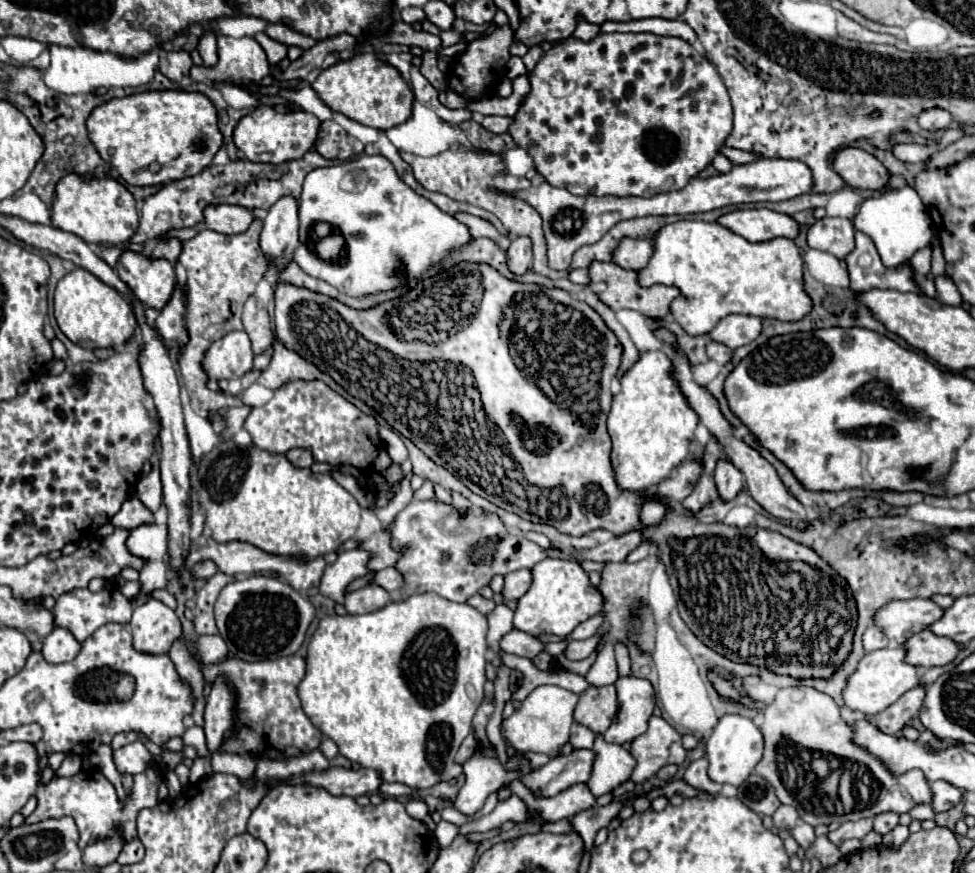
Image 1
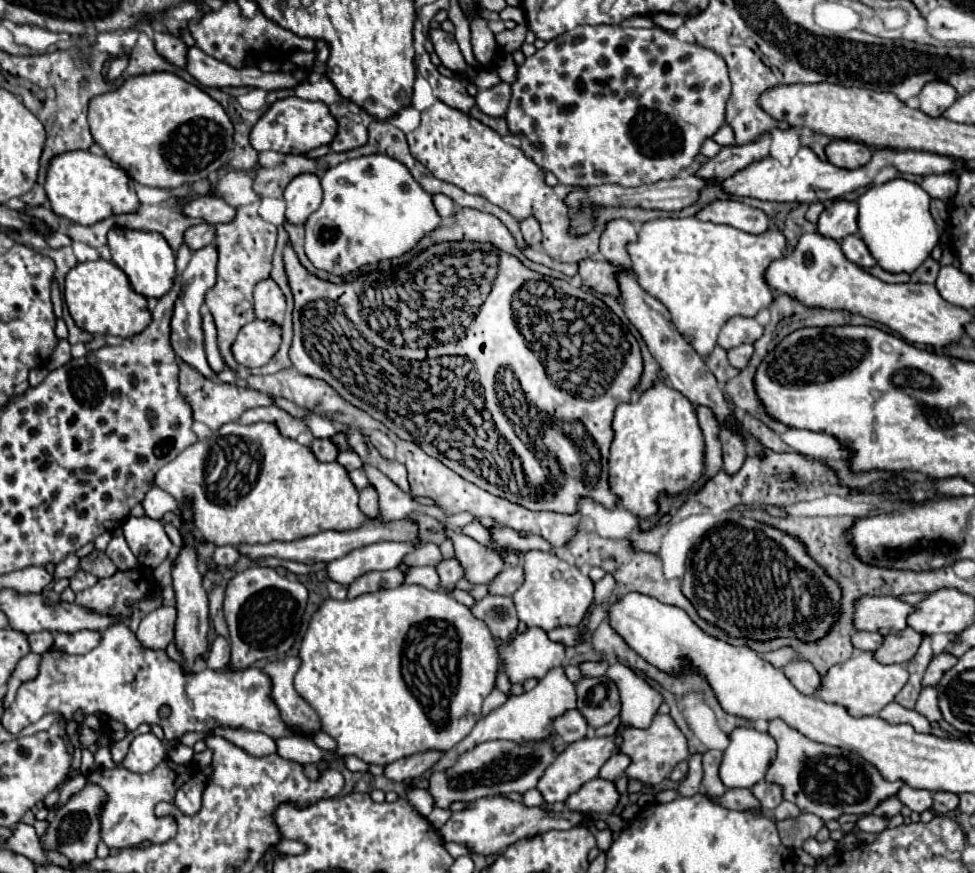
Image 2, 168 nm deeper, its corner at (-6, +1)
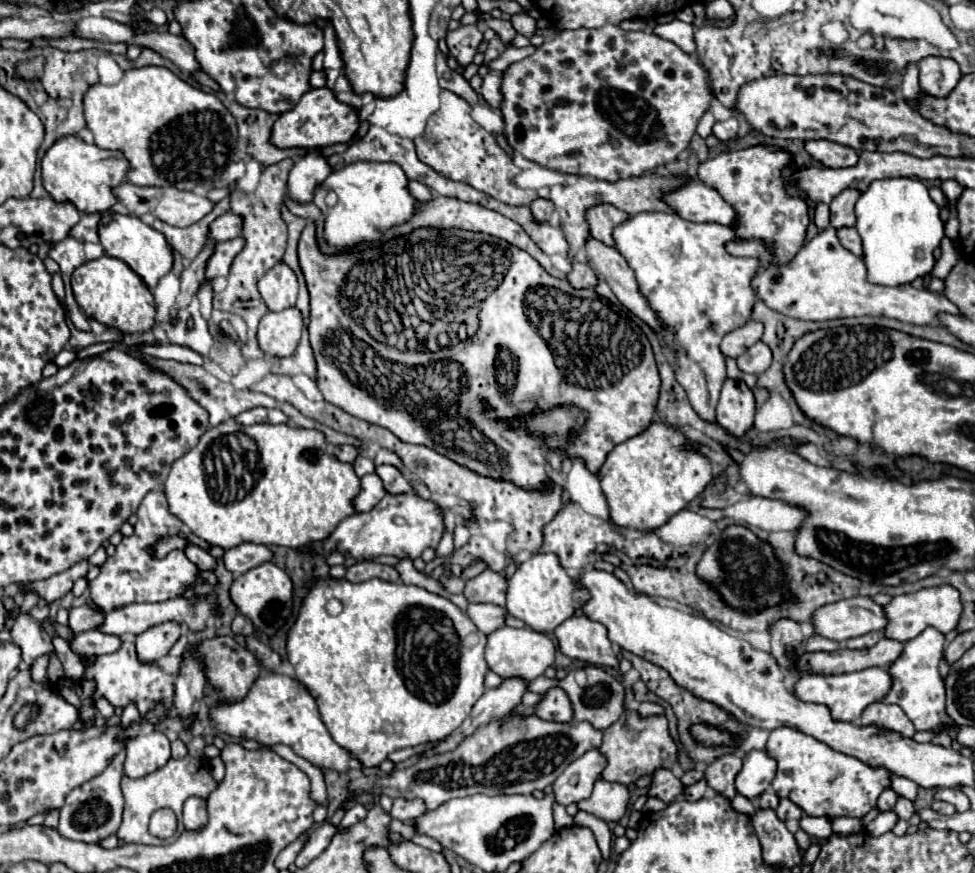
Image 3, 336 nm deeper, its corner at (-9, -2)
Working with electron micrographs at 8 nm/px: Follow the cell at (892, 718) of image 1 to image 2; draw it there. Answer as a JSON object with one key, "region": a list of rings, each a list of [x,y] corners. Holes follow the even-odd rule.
{"region":[[[940,653],[940,655],[936,655],[932,661],[930,661],[930,665],[928,665],[928,669],[926,669],[926,673],[924,673],[924,685],[938,685],[938,681],[940,681],[940,677],[952,667],[952,665],[956,665],[956,655],[952,655],[952,653]]]}

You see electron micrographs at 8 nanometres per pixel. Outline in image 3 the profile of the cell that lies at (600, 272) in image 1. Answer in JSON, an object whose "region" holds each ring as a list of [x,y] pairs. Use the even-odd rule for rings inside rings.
{"region":[[[579,262],[573,264],[573,272],[567,276],[567,280],[573,288],[595,288],[599,282],[597,274],[587,264],[579,264]]]}

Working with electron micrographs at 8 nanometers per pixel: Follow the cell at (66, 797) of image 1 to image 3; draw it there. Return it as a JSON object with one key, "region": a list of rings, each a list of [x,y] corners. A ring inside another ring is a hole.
{"region":[[[185,756],[181,760],[169,760],[167,766],[155,770],[153,774],[147,774],[143,778],[127,778],[123,776],[121,780],[121,790],[123,790],[123,796],[125,796],[125,812],[123,812],[123,822],[117,830],[117,838],[127,842],[127,844],[149,844],[149,846],[163,846],[163,844],[171,844],[175,842],[181,834],[183,834],[183,822],[181,822],[181,808],[183,808],[183,802],[189,798],[189,796],[201,796],[201,798],[207,798],[213,790],[217,788],[217,782],[211,778],[207,766],[203,764],[203,760],[199,758],[193,758],[193,756]],[[159,808],[171,808],[177,818],[179,818],[179,826],[177,826],[177,832],[167,838],[167,840],[161,840],[161,838],[155,838],[155,836],[149,836],[147,832],[147,824],[149,824],[149,818],[155,810]]]}

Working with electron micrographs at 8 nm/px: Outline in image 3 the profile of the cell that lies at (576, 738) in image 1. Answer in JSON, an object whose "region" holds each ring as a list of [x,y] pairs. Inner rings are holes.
{"region":[[[551,688],[543,694],[543,700],[537,706],[537,716],[541,720],[549,722],[571,722],[573,720],[573,708],[567,700],[567,694],[561,688]]]}

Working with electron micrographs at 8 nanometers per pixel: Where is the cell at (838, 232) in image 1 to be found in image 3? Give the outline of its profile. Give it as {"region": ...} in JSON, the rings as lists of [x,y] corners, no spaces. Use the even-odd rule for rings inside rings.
{"region":[[[843,190],[833,202],[831,202],[831,228],[851,228],[855,226],[855,212],[853,206],[859,200],[859,190]]]}

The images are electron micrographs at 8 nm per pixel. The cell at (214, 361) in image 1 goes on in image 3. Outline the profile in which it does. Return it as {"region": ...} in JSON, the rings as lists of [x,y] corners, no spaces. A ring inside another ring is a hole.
{"region":[[[297,308],[267,312],[257,328],[259,348],[275,358],[291,356],[299,344],[301,330],[303,330],[303,320]]]}

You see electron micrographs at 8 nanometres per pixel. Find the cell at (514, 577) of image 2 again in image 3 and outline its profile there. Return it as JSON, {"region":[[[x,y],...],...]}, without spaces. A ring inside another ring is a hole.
{"region":[[[485,570],[477,578],[467,580],[463,594],[471,602],[491,602],[503,606],[507,598],[507,578],[501,572]]]}

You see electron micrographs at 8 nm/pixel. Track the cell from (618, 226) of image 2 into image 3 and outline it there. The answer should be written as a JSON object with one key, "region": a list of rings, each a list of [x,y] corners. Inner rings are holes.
{"region":[[[599,204],[599,206],[587,210],[587,222],[591,228],[591,236],[611,248],[615,246],[615,240],[611,236],[613,228],[623,224],[627,218],[629,218],[629,214],[617,210],[611,204]]]}

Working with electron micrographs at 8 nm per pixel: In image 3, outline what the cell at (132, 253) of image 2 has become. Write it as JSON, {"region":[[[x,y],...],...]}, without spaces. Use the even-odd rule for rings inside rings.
{"region":[[[107,214],[99,224],[99,242],[105,248],[107,256],[123,260],[149,288],[155,288],[159,278],[171,272],[173,266],[173,250],[169,248],[165,236],[151,226],[143,224],[139,218],[121,216],[121,214]]]}

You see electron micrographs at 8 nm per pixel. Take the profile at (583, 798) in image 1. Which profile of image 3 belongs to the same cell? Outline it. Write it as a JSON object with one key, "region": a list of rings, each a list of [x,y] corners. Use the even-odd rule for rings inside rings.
{"region":[[[599,778],[595,782],[593,794],[589,798],[577,802],[577,806],[579,806],[579,810],[589,812],[605,822],[617,822],[625,814],[627,802],[629,802],[627,786]]]}

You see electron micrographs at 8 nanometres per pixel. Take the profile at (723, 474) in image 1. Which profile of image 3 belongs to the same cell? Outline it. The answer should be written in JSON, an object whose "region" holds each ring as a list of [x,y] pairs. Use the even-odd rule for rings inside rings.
{"region":[[[725,380],[717,404],[717,424],[741,438],[753,426],[753,416],[755,400],[751,388],[743,380]]]}

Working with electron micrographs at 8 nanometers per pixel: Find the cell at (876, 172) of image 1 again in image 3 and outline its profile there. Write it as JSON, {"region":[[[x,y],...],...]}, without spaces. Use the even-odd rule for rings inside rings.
{"region":[[[829,140],[805,142],[805,150],[813,156],[813,160],[821,162],[827,168],[849,168],[859,162],[859,156],[853,148],[847,148]]]}

